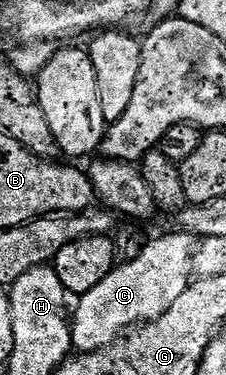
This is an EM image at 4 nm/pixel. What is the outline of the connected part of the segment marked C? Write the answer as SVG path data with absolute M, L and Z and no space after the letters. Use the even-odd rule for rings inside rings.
M174 232L175 234L163 234L160 238L152 237L147 246L137 256L137 260L116 265L115 269L97 284L97 288L89 288L89 292L78 295L76 304L73 306L73 317L71 323L71 345L76 351L88 354L94 350L105 348L122 338L128 330L145 322L152 322L165 312L169 312L169 307L177 301L177 296L185 292L185 288L193 281L193 271L195 268L195 248L197 238L193 234L186 232Z

